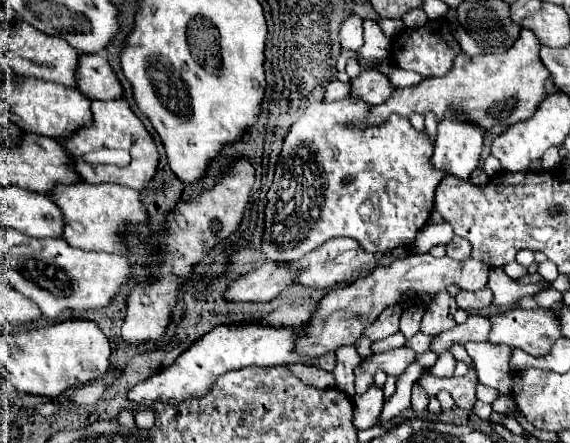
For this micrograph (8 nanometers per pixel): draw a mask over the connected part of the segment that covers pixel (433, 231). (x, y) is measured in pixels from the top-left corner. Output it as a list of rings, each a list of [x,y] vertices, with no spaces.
[[[446,222],[426,224],[426,228],[422,228],[422,232],[418,232],[418,236],[416,236],[412,252],[424,254],[436,244],[448,244],[452,238],[454,238],[454,230],[450,224],[446,224]]]

